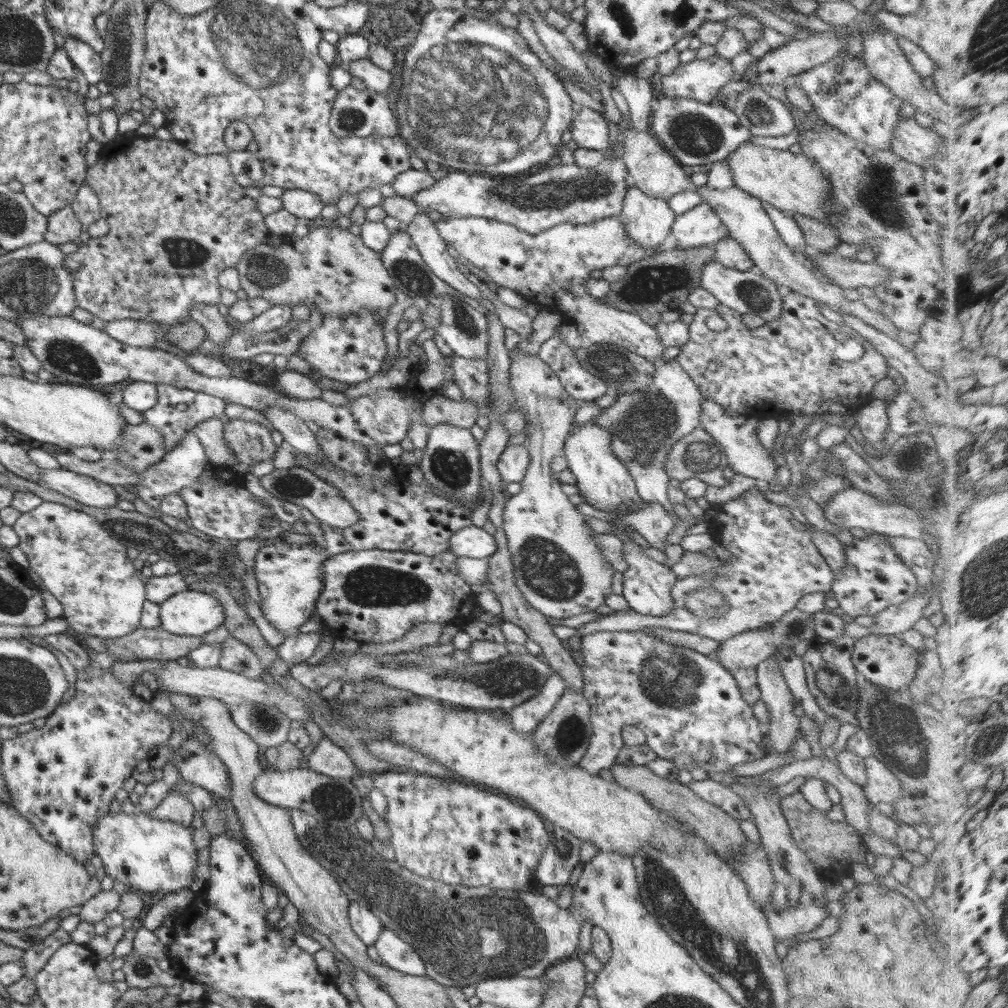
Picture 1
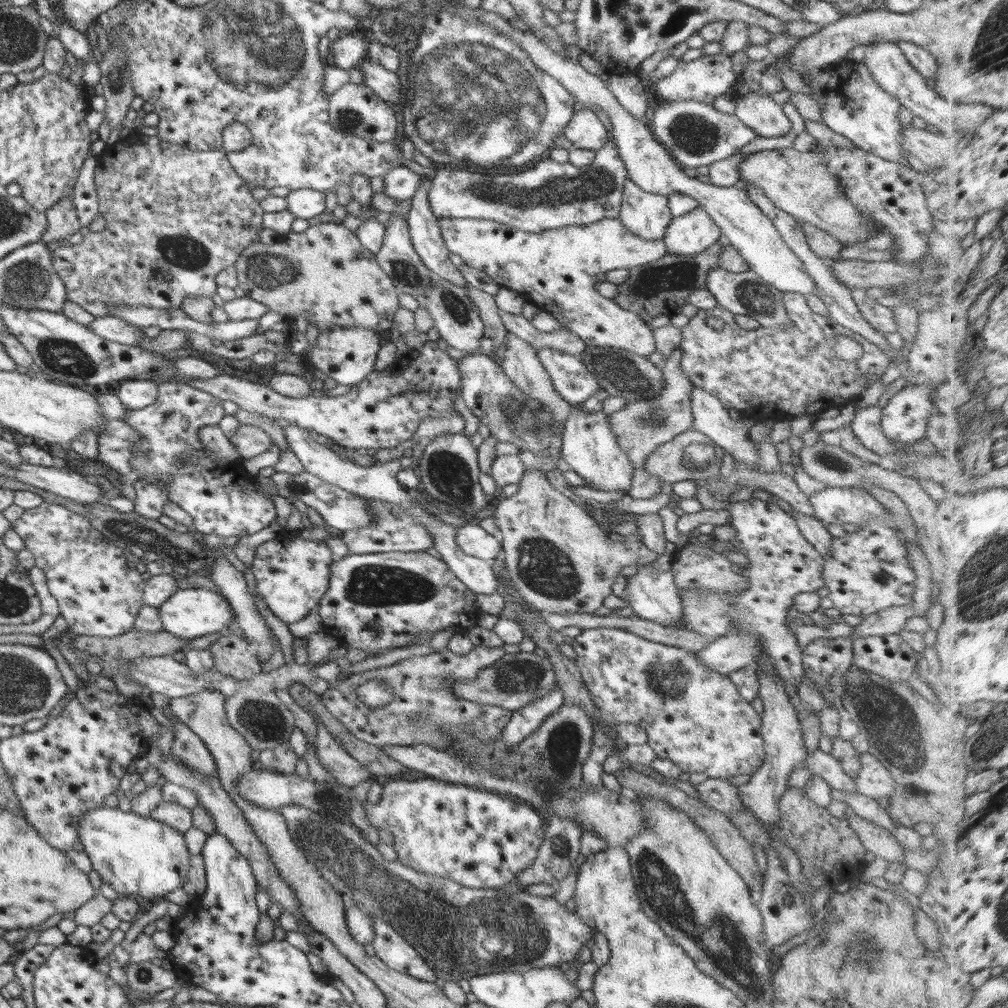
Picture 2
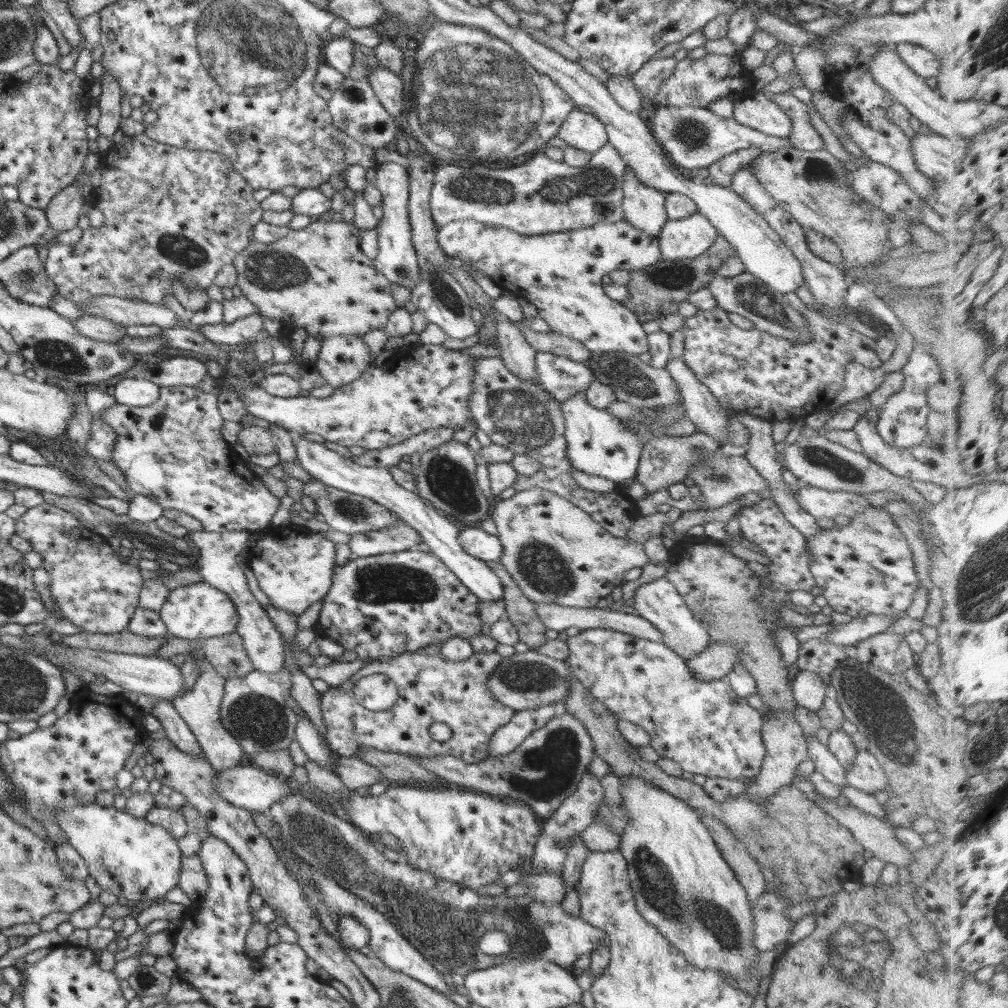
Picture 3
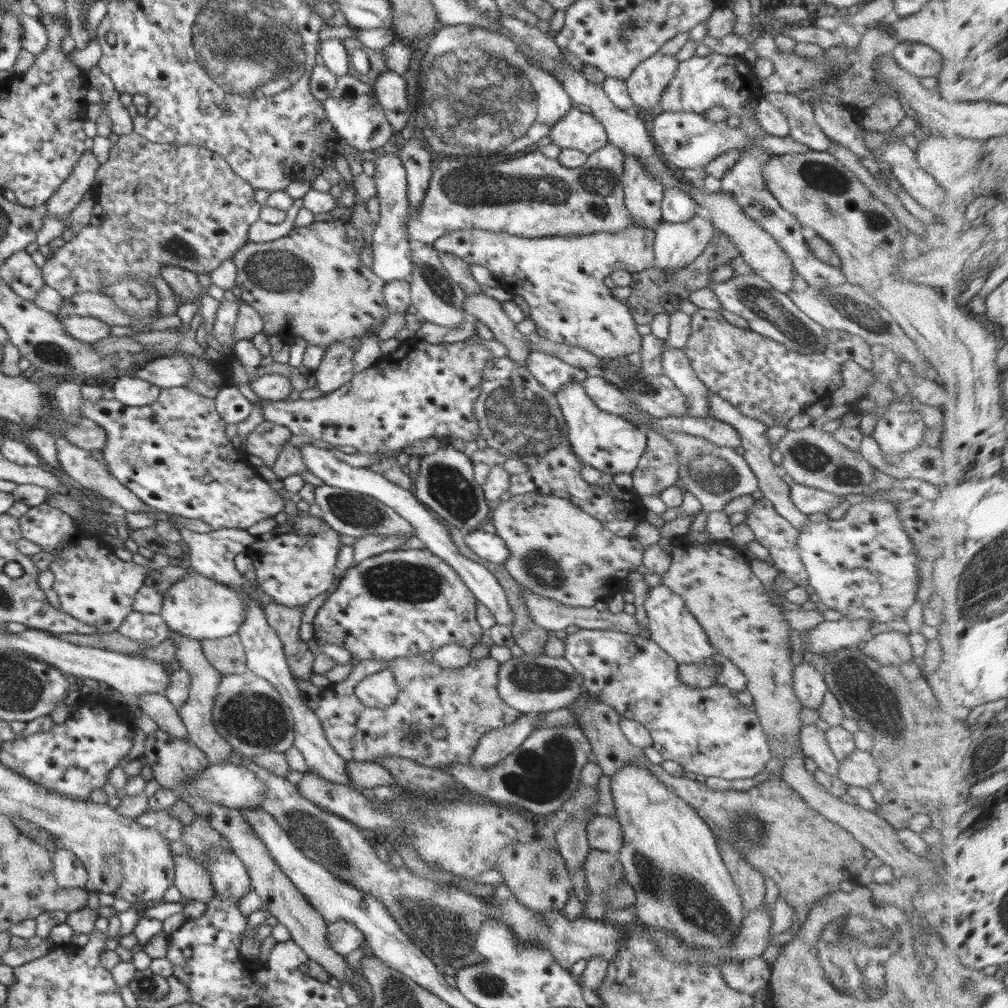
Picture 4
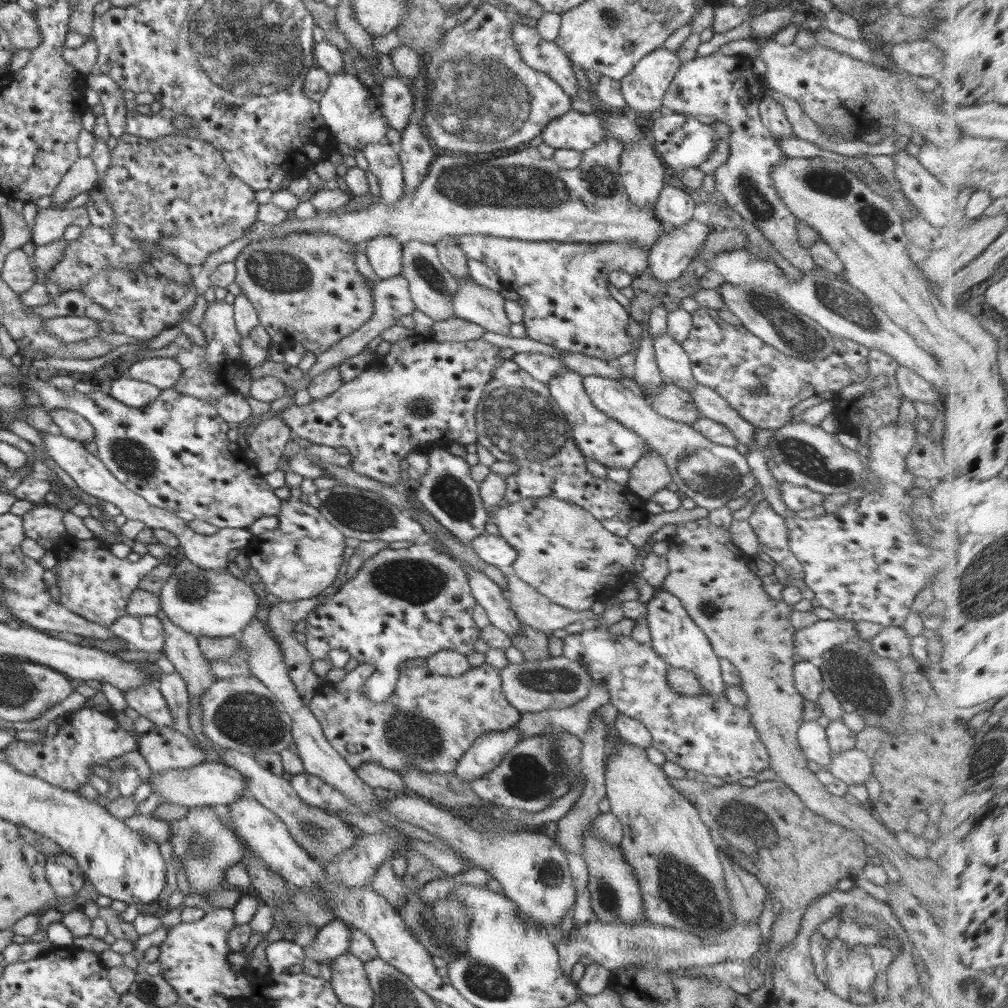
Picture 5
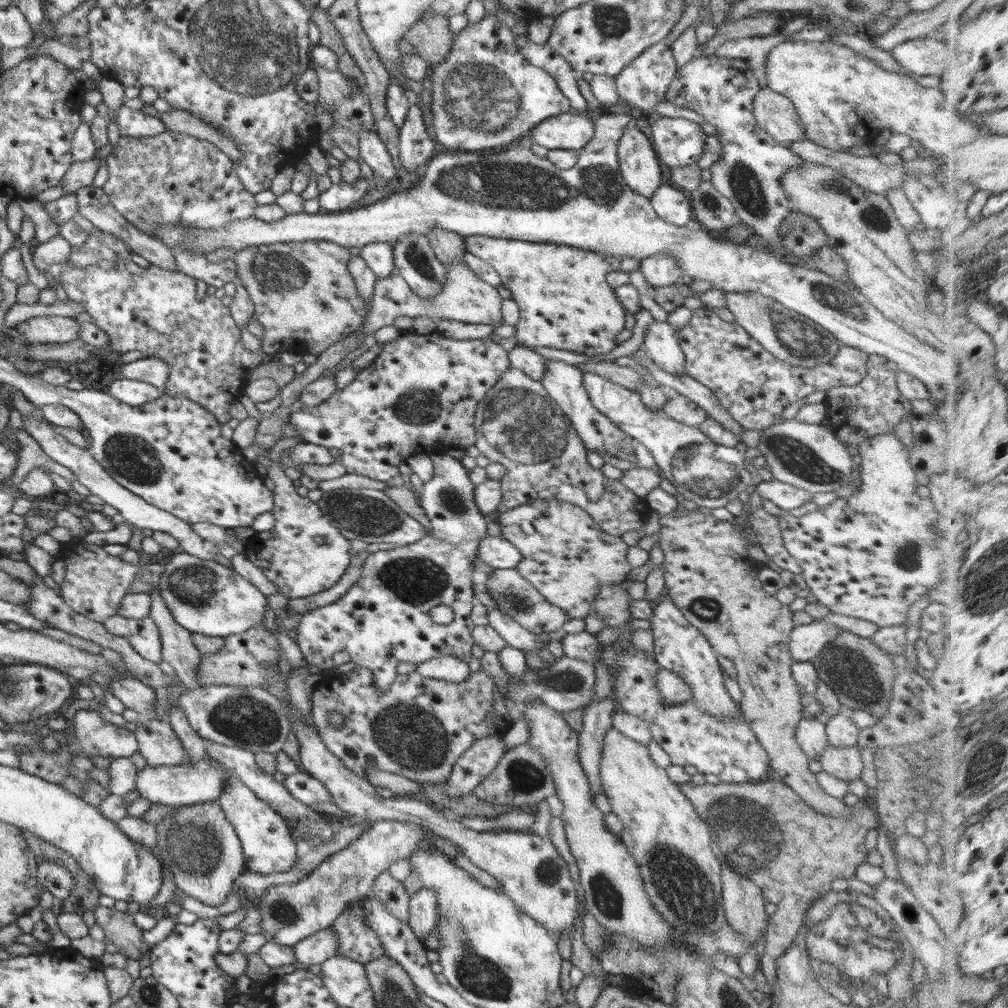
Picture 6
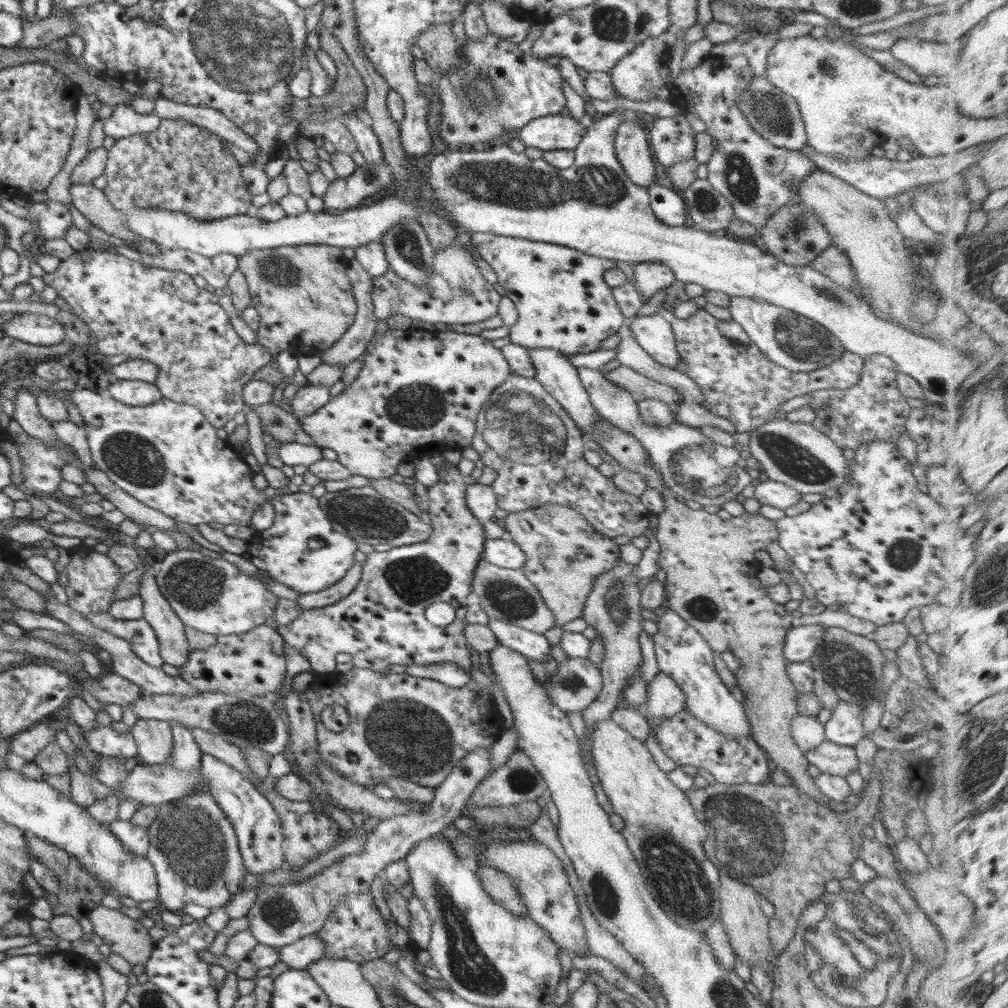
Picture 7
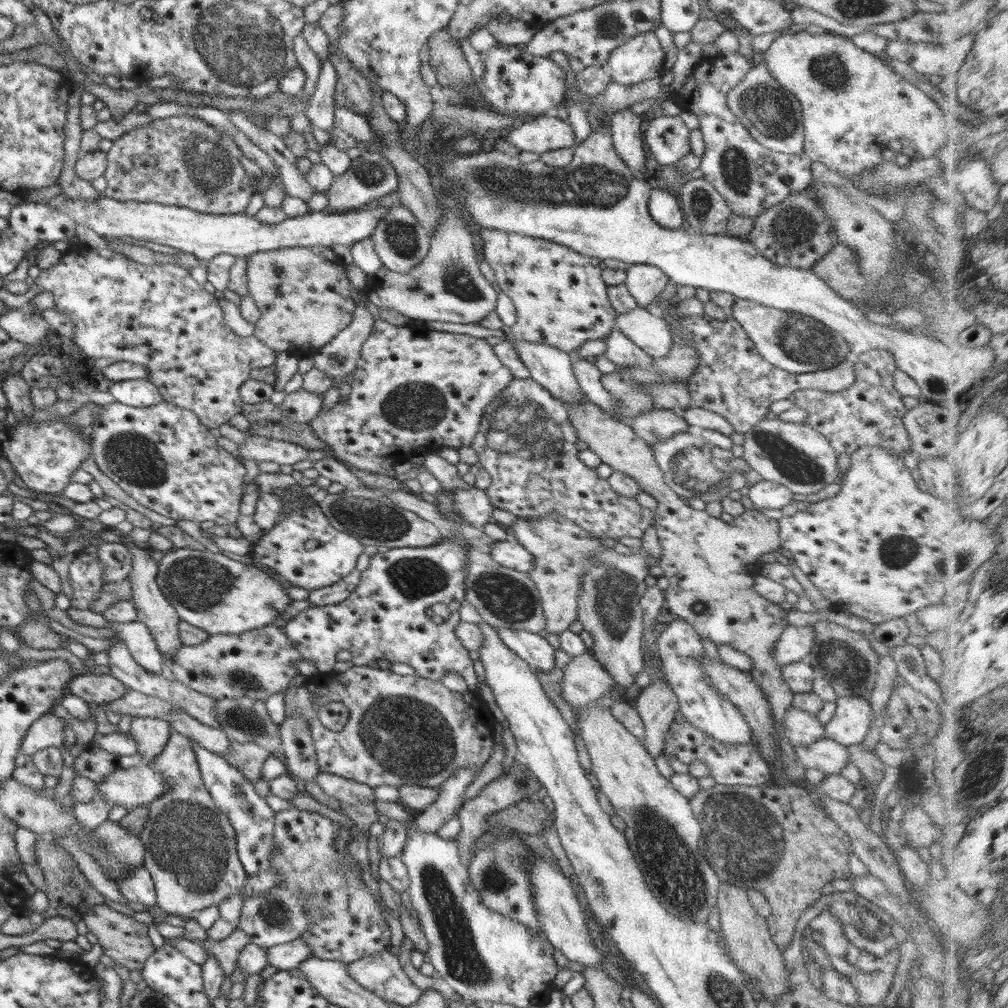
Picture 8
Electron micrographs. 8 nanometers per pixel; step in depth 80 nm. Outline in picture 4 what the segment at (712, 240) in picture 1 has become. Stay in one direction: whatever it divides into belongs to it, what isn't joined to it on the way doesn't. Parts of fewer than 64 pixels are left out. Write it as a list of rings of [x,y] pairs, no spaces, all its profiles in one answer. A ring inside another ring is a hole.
[[[695,214],[683,223],[662,220],[654,232],[652,252],[656,267],[666,271],[694,262],[704,252],[717,230],[711,221]]]

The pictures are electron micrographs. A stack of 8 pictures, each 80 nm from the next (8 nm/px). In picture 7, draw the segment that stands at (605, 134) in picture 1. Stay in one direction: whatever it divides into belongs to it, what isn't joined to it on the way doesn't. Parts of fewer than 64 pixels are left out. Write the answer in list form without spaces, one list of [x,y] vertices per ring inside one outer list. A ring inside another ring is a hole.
[[[549,115],[532,120],[519,130],[518,138],[526,147],[542,152],[576,149],[587,131],[587,121],[574,120],[570,115]]]

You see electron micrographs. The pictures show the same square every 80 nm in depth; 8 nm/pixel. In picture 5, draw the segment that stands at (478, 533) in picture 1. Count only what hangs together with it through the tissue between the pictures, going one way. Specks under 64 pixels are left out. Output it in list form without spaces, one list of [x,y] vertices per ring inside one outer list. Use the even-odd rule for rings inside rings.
[[[488,533],[476,535],[470,545],[484,562],[501,570],[509,570],[519,555],[500,535]]]

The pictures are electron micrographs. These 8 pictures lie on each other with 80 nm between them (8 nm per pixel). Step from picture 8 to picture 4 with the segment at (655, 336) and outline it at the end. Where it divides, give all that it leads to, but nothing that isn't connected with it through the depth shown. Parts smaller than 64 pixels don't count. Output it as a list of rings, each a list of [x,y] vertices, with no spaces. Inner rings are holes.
[[[663,341],[663,369],[686,397],[687,414],[694,418],[711,418],[709,415],[707,386],[696,376],[683,349],[672,348]]]

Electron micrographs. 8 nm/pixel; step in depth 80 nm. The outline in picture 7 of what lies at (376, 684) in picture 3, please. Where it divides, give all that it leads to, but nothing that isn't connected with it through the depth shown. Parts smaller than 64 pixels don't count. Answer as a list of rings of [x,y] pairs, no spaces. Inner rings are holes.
[[[446,462],[444,468],[438,472],[438,477],[438,483],[427,488],[426,498],[423,499],[428,508],[425,519],[434,529],[427,541],[416,542],[415,545],[395,546],[384,552],[368,553],[362,567],[361,580],[349,596],[328,606],[303,610],[292,623],[276,626],[285,642],[308,659],[315,674],[327,675],[334,671],[337,665],[336,655],[341,652],[350,654],[354,667],[374,670],[381,674],[389,672],[390,664],[428,666],[438,663],[457,664],[469,674],[472,666],[472,648],[465,637],[468,624],[465,614],[472,601],[470,582],[481,560],[486,536],[464,502],[468,483],[464,482],[467,479],[463,480],[457,466]],[[432,602],[451,604],[456,609],[454,622],[444,628],[430,625],[425,620],[424,608]]]

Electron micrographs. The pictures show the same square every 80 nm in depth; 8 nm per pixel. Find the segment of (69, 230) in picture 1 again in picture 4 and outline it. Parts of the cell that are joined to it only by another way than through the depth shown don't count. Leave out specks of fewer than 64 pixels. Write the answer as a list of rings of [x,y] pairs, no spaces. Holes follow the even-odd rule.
[[[84,151],[72,174],[45,202],[47,213],[61,218],[70,228],[72,211],[82,202],[85,193],[94,186],[99,165],[92,151]]]

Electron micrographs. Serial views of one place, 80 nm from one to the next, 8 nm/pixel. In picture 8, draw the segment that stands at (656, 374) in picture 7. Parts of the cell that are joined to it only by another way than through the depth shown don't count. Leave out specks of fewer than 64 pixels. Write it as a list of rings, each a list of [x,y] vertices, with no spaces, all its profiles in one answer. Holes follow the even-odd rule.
[[[618,327],[603,338],[606,340],[605,358],[614,362],[617,368],[637,364],[642,368],[651,368],[653,360],[651,356],[636,346],[630,337],[627,337]]]

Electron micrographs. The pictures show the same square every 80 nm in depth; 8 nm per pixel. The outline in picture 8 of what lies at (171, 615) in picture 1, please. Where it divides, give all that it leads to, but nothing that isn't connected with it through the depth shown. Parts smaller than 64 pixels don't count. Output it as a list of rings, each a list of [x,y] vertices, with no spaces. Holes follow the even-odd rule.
[[[173,548],[158,563],[156,583],[164,598],[175,608],[181,620],[209,634],[240,634],[271,623],[282,622],[287,606],[292,602],[280,583],[254,565],[230,559],[222,553]]]

